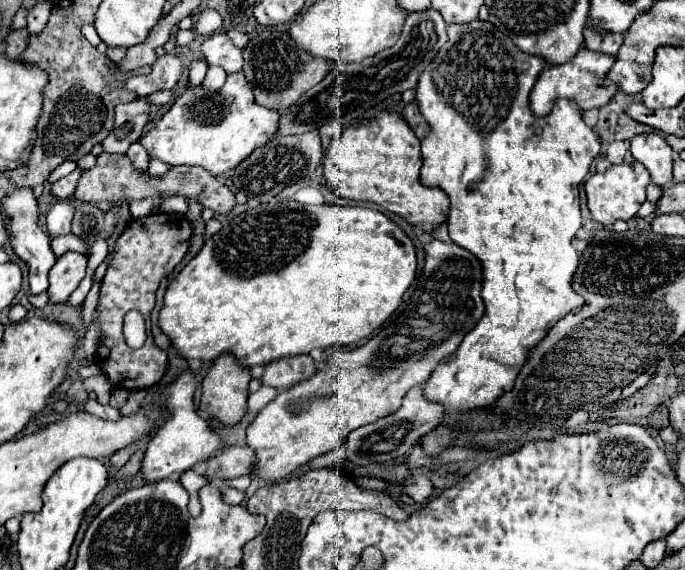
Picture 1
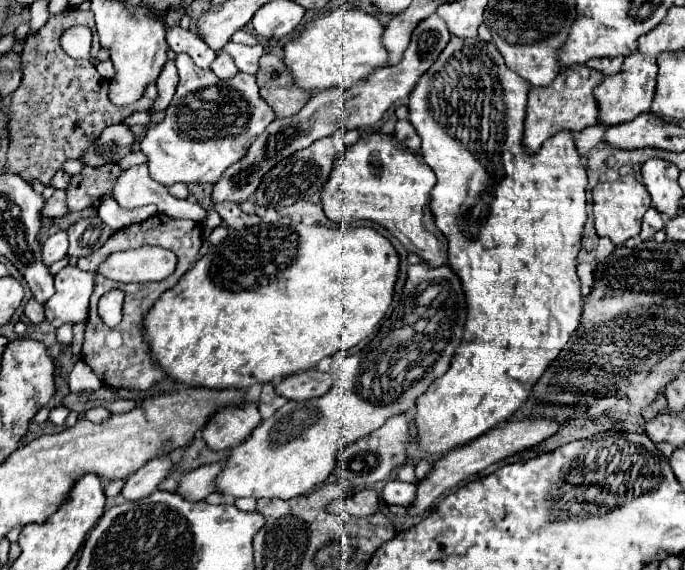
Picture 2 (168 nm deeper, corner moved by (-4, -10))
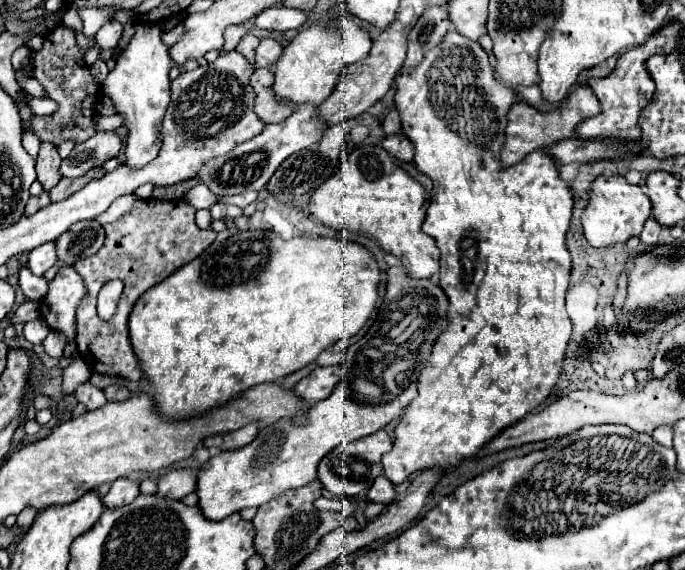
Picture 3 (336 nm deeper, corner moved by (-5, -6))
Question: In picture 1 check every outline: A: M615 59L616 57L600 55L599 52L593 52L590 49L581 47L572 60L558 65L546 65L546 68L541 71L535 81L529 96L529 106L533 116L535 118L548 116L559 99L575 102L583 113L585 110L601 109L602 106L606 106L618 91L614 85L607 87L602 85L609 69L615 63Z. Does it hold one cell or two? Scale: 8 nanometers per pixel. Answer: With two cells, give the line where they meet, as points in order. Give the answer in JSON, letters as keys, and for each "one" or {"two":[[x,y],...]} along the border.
{"A":"one"}

